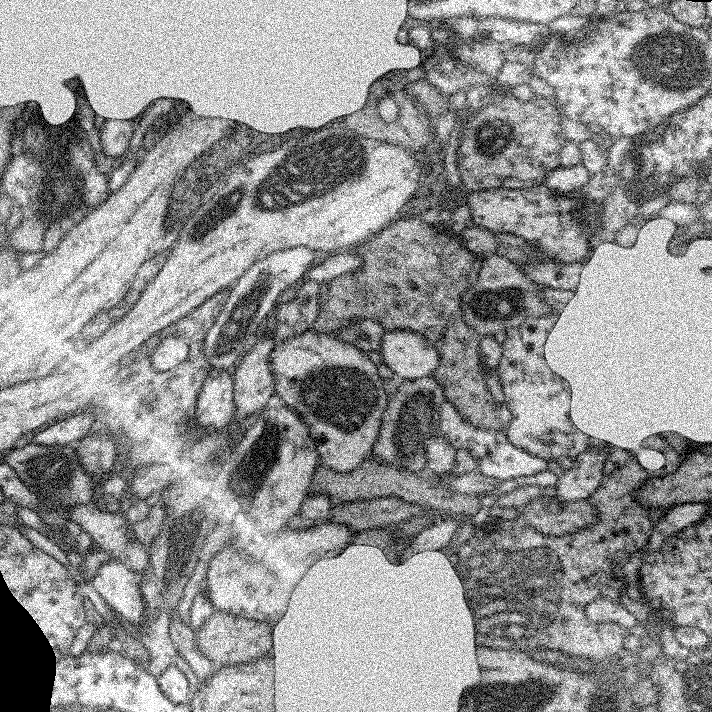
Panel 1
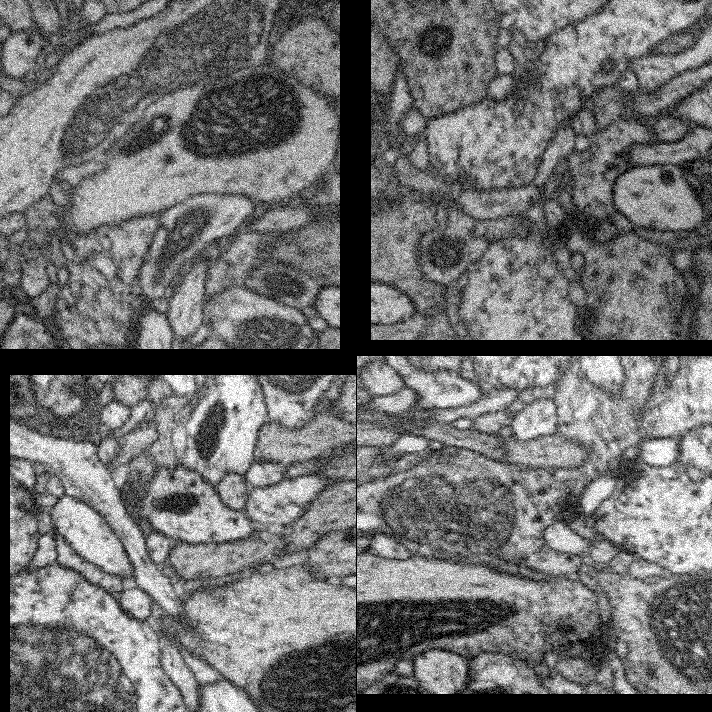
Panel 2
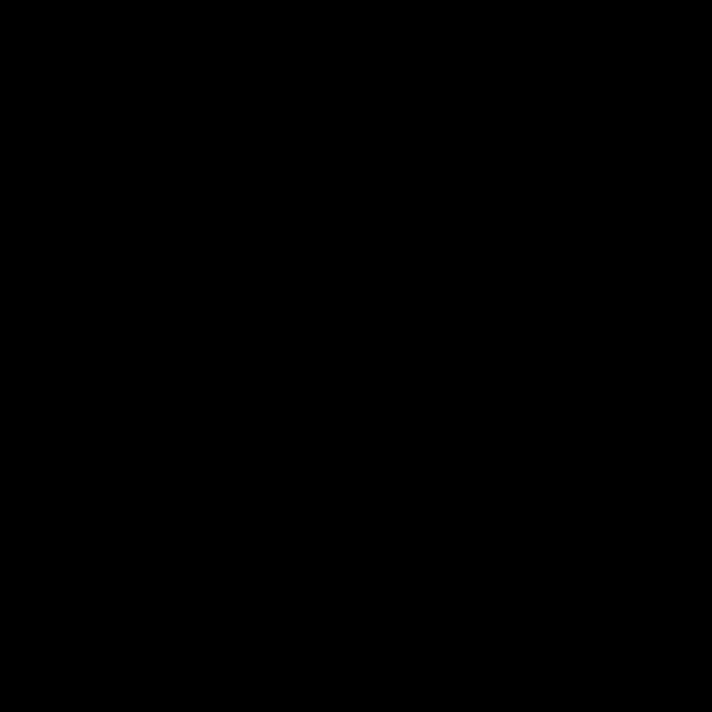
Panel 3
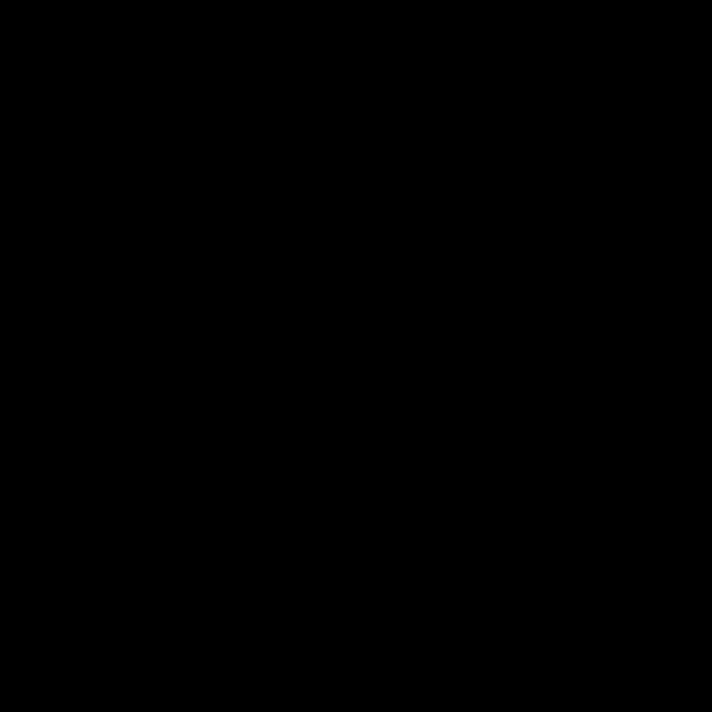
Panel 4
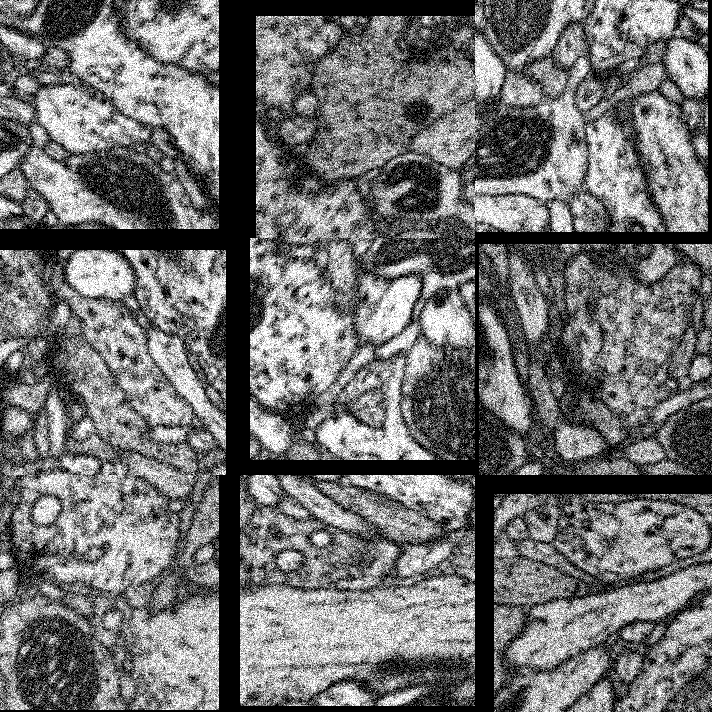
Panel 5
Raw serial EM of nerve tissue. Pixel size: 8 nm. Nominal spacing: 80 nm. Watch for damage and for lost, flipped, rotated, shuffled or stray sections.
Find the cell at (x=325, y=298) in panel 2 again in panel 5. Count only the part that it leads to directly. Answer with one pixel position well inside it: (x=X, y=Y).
(x=385, y=310)

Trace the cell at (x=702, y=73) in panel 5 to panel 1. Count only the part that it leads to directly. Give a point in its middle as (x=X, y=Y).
(x=116, y=136)

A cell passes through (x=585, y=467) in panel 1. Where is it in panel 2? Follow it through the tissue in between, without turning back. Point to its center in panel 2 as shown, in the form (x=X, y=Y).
(x=541, y=419)

